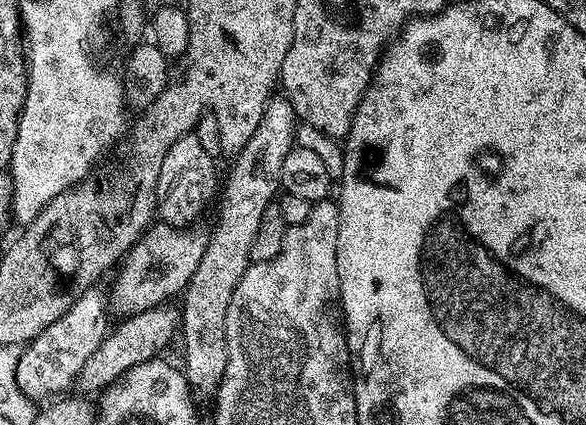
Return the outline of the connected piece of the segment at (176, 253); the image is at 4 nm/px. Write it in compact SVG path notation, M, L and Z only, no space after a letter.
M162 221L152 222L151 226L144 231L138 241L132 245L130 251L123 256L114 272L115 284L109 290L110 304L120 312L120 316L126 317L136 315L145 309L166 304L174 297L182 296L183 292L191 286L193 273L197 273L197 265L201 265L201 257L205 257L207 248L208 232L202 231L199 225L176 225L174 223L165 223Z

